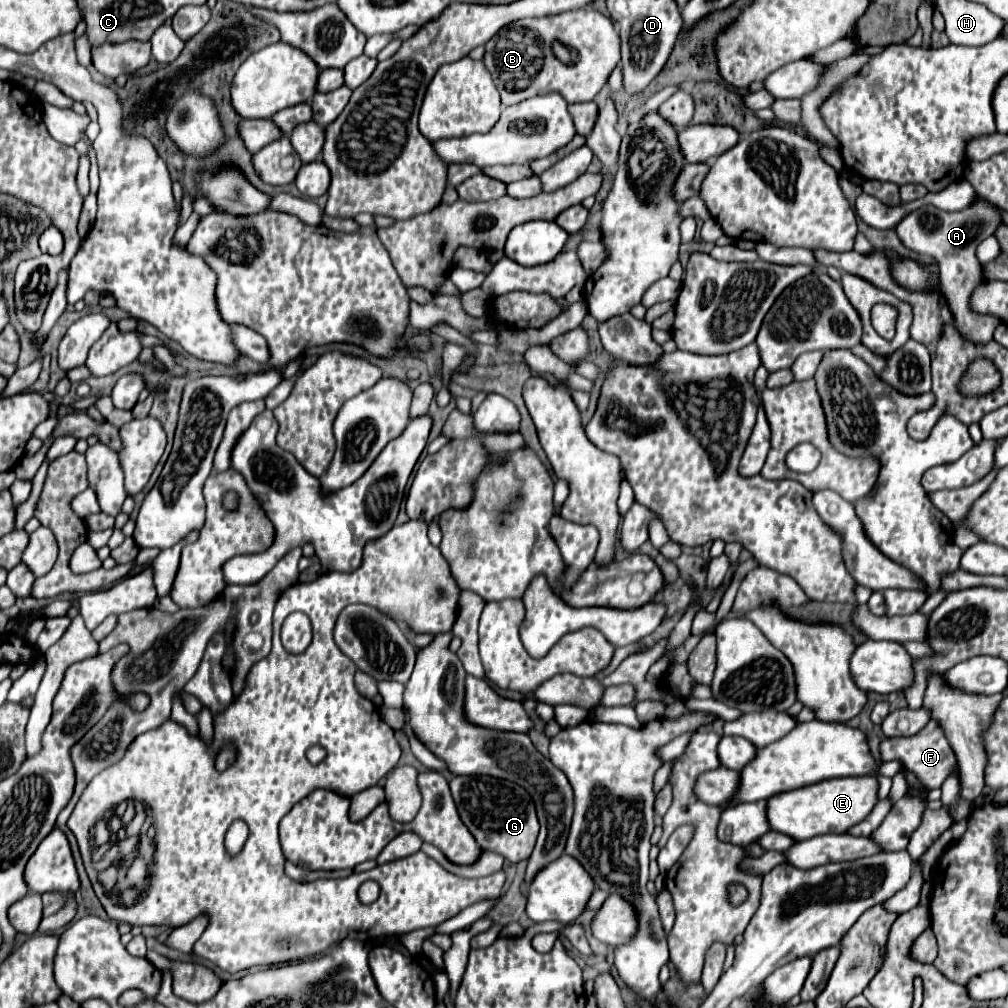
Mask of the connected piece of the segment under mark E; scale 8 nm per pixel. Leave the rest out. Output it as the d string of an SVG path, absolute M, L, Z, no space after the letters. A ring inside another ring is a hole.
M861 776L861 778L831 778L813 786L797 788L793 792L781 792L767 802L769 824L773 830L787 834L795 840L809 840L821 834L843 834L873 810L879 802L877 798L877 778Z

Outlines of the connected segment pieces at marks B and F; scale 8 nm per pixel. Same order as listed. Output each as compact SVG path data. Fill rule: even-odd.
M593 8L563 12L559 16L523 18L501 28L485 44L485 66L497 80L501 102L505 106L523 102L537 94L559 92L569 104L591 102L619 62L619 34L613 22ZM553 42L575 48L579 58L575 64L563 64L553 54Z
M931 720L923 730L919 730L913 736L887 738L885 742L881 742L881 760L901 760L906 768L913 772L928 789L940 788L957 764L957 758L949 746L949 742L945 740L941 726L935 720Z

